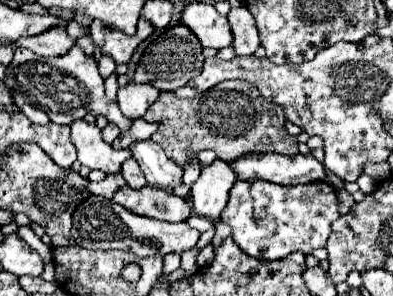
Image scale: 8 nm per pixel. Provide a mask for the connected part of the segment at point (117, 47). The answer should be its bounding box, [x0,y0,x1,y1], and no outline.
[89,19,153,65]

